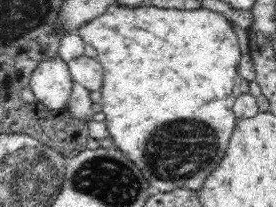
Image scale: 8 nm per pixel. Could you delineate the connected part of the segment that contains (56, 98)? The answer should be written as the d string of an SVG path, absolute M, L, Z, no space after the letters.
M58 55L37 64L28 86L37 101L60 112L66 109L73 83L68 64Z

